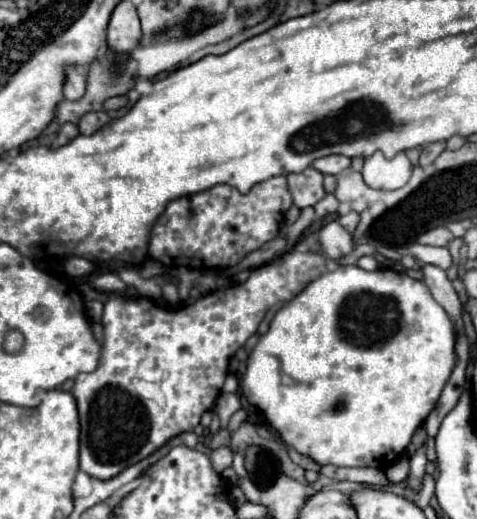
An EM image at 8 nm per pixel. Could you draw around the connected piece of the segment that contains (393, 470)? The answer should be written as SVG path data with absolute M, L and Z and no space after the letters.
M399 458L395 464L391 464L389 468L387 468L387 478L391 480L391 482L401 482L407 474L409 474L409 460L405 460L405 458Z

